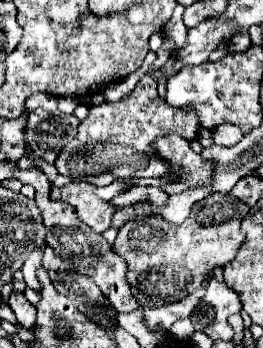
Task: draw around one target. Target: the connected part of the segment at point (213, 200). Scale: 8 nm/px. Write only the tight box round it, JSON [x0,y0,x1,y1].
[111,194,247,308]

